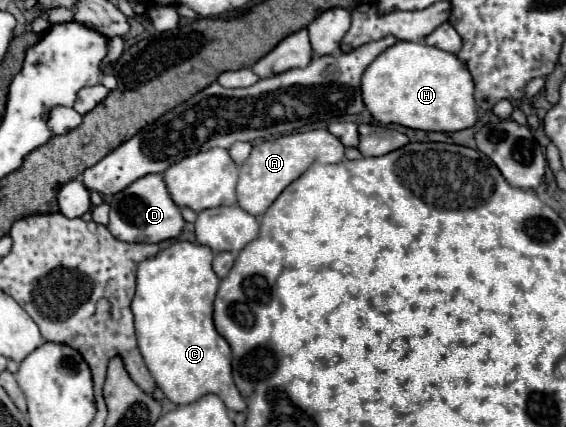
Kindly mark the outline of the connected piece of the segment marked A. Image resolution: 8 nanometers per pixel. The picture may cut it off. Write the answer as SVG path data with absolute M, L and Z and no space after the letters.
M314 129L314 131L306 131L306 133L284 135L280 139L254 145L250 157L240 167L240 179L238 179L238 187L236 187L238 205L258 217L314 161L340 163L342 159L344 159L344 145L328 129Z

